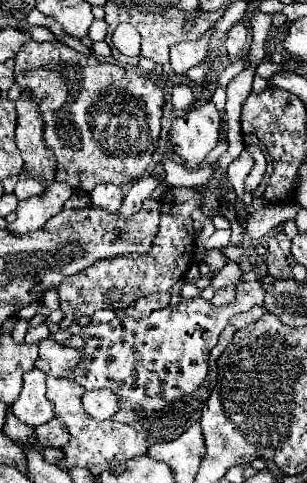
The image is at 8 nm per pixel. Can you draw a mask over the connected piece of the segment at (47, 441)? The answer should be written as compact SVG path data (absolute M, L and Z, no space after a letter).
M52 418L50 422L38 426L36 436L38 436L38 442L42 446L52 446L52 448L62 448L62 444L66 444L66 440L70 438L66 428L62 428L62 422L58 418Z

